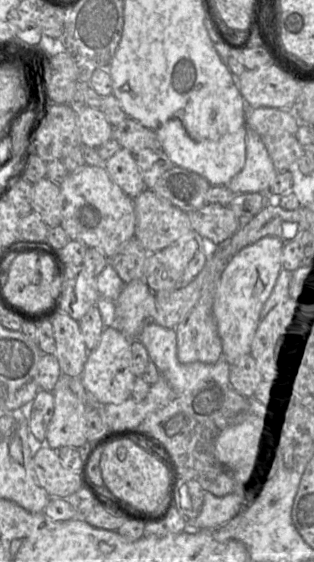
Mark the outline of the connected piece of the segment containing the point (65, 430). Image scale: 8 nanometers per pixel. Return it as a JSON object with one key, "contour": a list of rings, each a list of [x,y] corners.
{"contour":[[[63,376],[53,390],[55,406],[52,419],[48,425],[45,444],[55,450],[63,447],[81,448],[87,443],[86,409],[87,405],[68,387],[67,378]]]}

